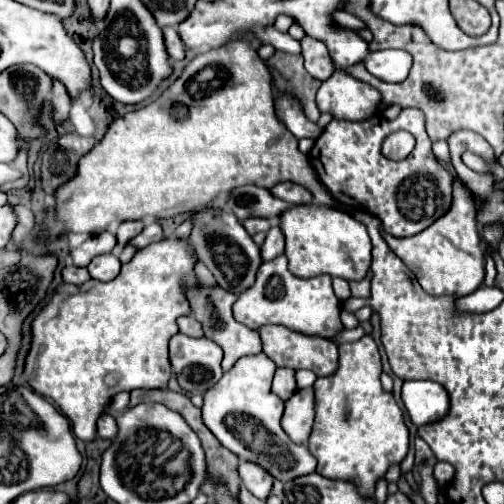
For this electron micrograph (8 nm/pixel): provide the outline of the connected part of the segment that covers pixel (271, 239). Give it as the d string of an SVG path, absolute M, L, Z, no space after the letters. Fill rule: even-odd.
M273 226L269 232L267 232L267 238L265 238L265 244L261 248L261 256L263 260L273 260L277 256L281 256L285 252L285 238L283 238L283 232L279 226Z

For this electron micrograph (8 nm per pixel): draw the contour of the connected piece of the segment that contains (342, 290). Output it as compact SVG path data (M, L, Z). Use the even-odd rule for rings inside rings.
M333 278L333 290L337 294L337 298L341 302L345 302L349 296L351 296L351 290L349 290L349 282L343 280L343 278Z

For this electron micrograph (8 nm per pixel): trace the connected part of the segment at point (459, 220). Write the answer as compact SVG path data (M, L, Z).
M455 182L453 188L455 196L451 210L443 218L433 222L427 230L407 238L387 236L383 232L383 238L389 244L389 248L407 264L407 268L417 276L421 288L431 296L465 296L477 290L485 278L485 250L481 248L473 196L461 182Z

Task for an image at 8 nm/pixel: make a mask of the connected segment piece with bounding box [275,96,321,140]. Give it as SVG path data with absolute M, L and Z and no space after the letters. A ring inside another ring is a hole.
M277 96L275 98L277 116L283 124L297 136L297 138L311 138L315 140L321 134L321 126L317 122L309 122L299 106L299 102L291 96Z

